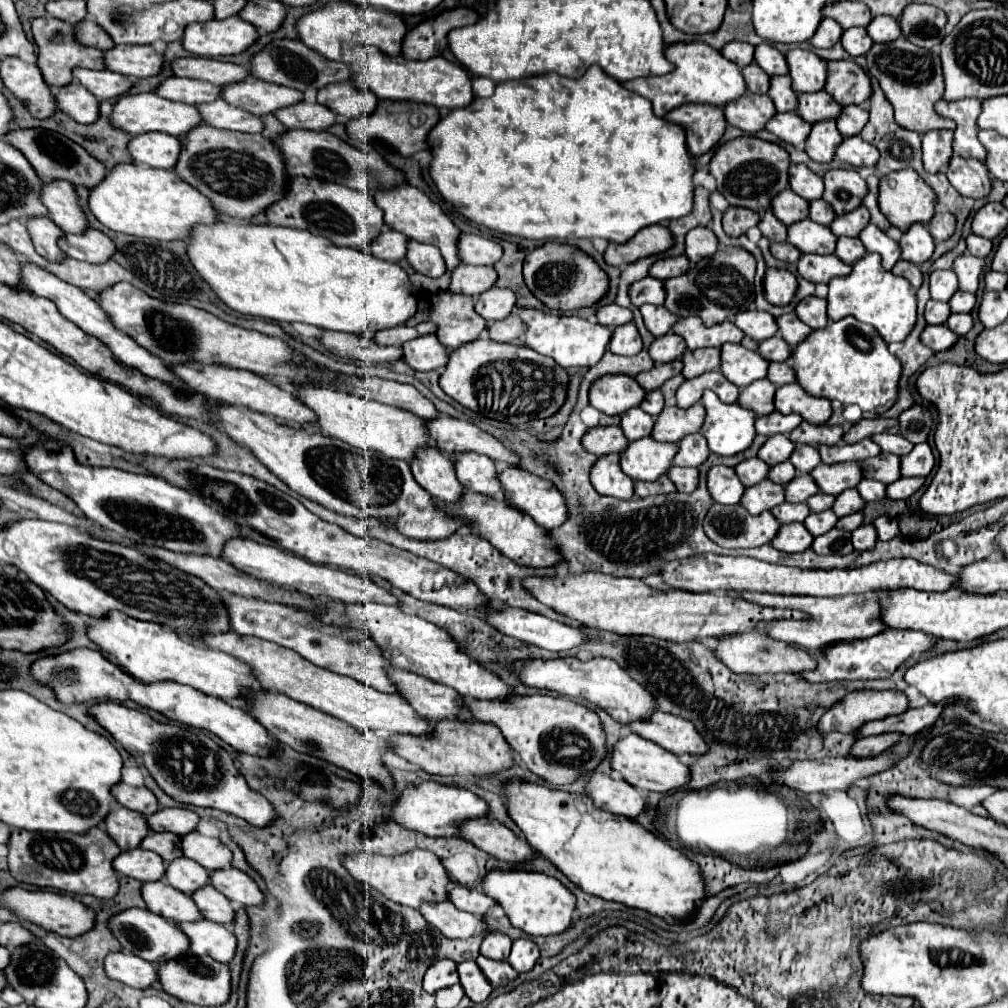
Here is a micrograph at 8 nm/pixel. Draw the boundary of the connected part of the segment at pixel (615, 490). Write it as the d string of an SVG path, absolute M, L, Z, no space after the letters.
M618 454L598 458L590 480L594 482L594 488L604 496L614 496L618 500L630 500L634 496L634 480L622 472Z

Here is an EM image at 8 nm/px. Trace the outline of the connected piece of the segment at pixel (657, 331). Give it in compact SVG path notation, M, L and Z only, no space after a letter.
M642 306L640 308L642 316L644 316L644 324L646 328L656 336L664 336L672 330L672 326L680 320L676 314L670 314L664 306Z

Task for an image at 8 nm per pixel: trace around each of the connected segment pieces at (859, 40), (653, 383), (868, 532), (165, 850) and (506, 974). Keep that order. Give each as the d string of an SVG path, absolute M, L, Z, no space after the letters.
M854 28L854 30L846 30L842 34L842 46L850 56L864 56L870 46L872 46L872 38L868 36L866 30L862 28Z
M668 362L668 364L662 364L662 366L654 366L654 370L648 370L648 372L642 372L636 376L636 382L646 390L646 392L652 392L652 390L658 390L668 378L672 376L678 376L682 372L682 362Z
M864 524L852 534L852 544L856 550L872 550L876 542L878 542L878 534L872 524Z
M152 832L150 836L146 836L140 844L140 848L146 848L146 850L152 850L156 854L160 854L166 862L172 862L176 858L182 858L182 840L176 836L176 834L156 834Z
M478 956L476 958L476 964L478 968L484 972L486 980L498 988L498 986L506 986L510 984L512 980L518 978L518 972L508 964L508 962L494 962L490 958L484 958L484 956Z

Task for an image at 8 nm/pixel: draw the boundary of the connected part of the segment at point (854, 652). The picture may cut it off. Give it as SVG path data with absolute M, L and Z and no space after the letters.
M886 630L886 634L876 634L874 638L866 638L866 642L842 642L842 646L830 646L830 650L818 652L814 650L814 654L818 654L818 658L822 658L822 662L818 662L818 670L812 670L810 674L802 674L804 678L810 678L810 682L830 682L830 680L874 680L874 678L890 678L898 666L902 666L912 654L924 654L930 652L936 646L938 638L924 634L924 632L916 632L916 630Z

